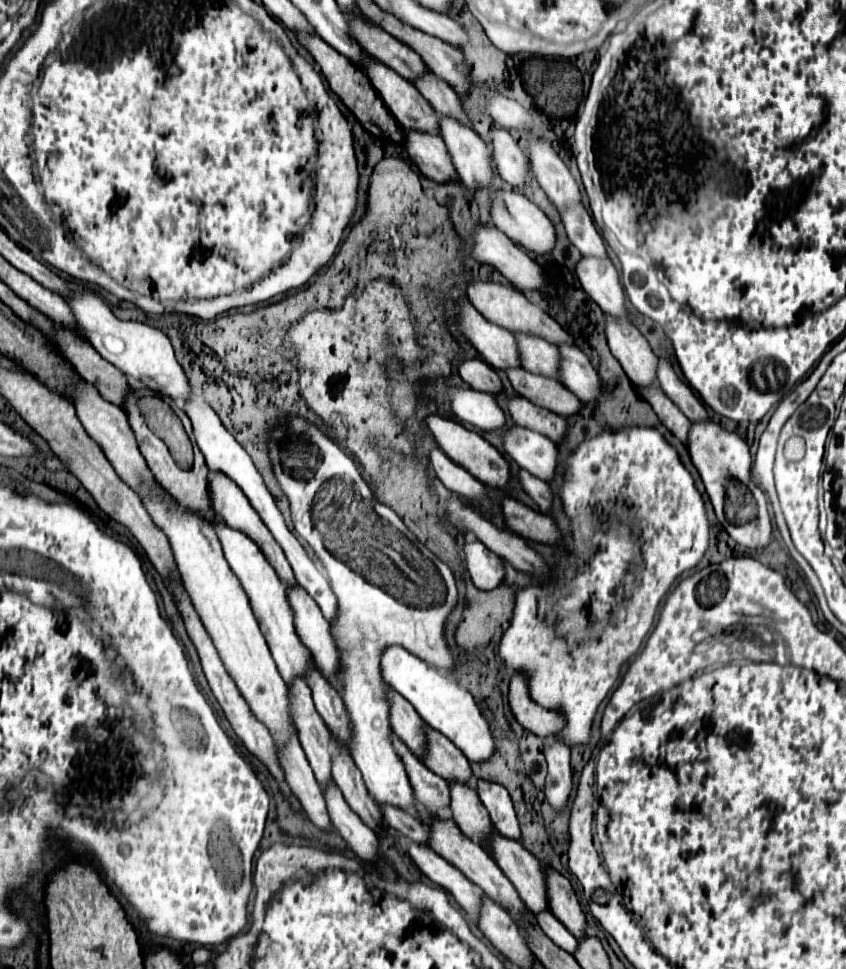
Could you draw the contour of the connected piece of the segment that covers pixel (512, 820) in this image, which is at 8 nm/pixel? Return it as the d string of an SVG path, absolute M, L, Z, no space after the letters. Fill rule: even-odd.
M477 782L477 794L483 806L489 810L497 832L505 838L513 838L521 842L521 830L519 830L519 822L517 822L509 792L503 786L497 786L491 782Z

